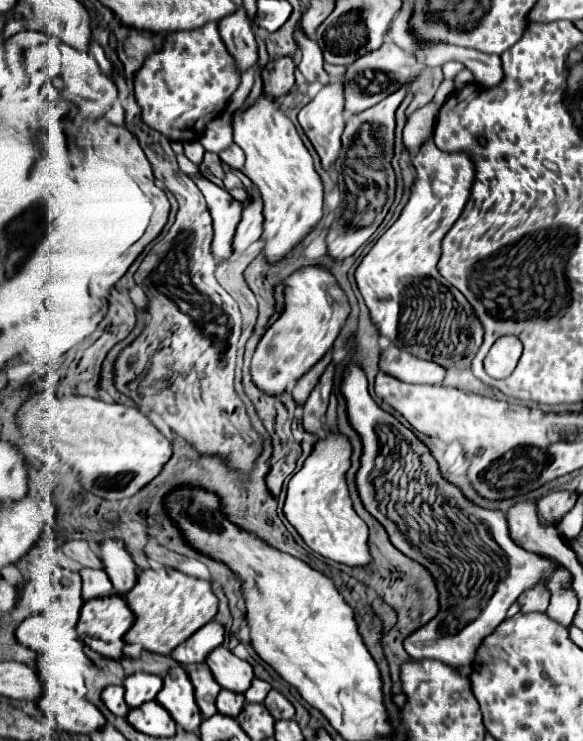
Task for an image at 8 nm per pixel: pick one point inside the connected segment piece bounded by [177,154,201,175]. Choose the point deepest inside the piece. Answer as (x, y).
(185, 164)

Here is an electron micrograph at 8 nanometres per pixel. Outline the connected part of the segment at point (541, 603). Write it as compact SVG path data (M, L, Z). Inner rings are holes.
M539 581L537 585L525 589L519 597L519 605L523 613L533 613L533 611L545 611L549 605L551 591L547 587L547 581Z

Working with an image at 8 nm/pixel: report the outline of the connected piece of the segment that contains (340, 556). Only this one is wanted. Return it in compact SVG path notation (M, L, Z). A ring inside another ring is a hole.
M341 433L325 435L325 439L321 439L315 445L303 469L291 477L287 485L287 501L283 511L287 521L299 531L303 541L315 553L349 567L367 567L371 563L371 553L367 545L369 529L365 521L353 511L349 499L345 483L349 459L351 459L349 441Z

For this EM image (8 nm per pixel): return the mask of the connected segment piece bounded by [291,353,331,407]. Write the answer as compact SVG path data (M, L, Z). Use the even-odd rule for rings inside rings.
M327 353L327 355L305 375L305 379L299 379L299 383L293 387L291 395L293 395L293 401L295 401L297 407L303 407L303 403L305 403L307 397L311 395L313 387L317 385L319 377L323 375L323 371L325 371L325 367L327 367L329 363L331 363L331 353Z

